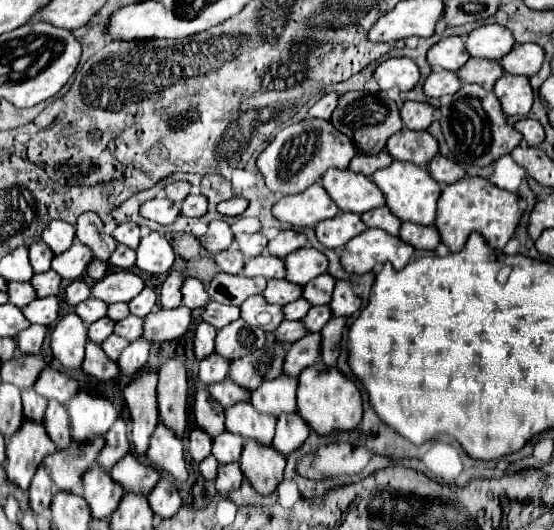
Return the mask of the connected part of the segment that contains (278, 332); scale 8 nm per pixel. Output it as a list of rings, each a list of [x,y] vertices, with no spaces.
[[[283,320],[283,324],[279,324],[273,330],[273,336],[283,344],[293,344],[293,342],[301,340],[305,334],[307,332],[305,332],[305,326],[301,322],[287,322],[287,320]]]

